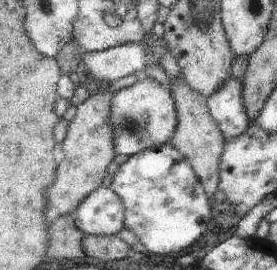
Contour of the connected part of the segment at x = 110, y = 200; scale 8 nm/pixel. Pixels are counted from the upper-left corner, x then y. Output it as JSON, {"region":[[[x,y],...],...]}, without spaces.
{"region":[[[101,186],[87,195],[75,211],[74,224],[85,235],[110,236],[124,228],[124,205],[111,188]]]}

